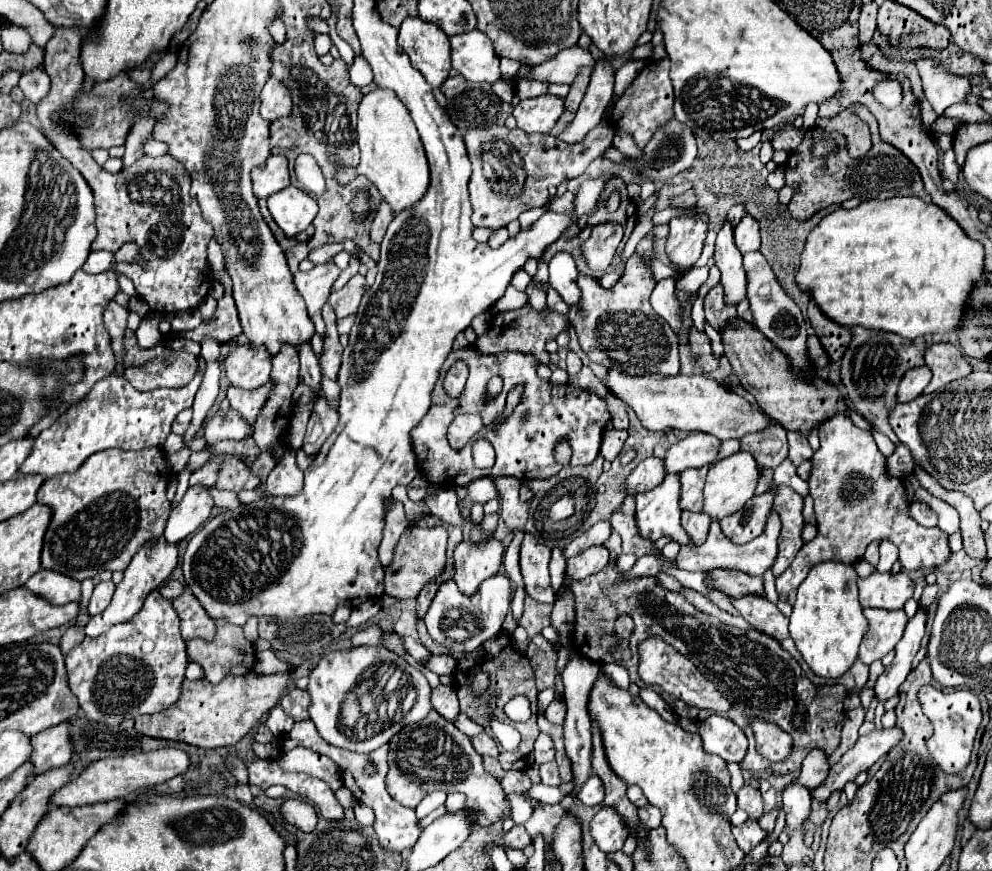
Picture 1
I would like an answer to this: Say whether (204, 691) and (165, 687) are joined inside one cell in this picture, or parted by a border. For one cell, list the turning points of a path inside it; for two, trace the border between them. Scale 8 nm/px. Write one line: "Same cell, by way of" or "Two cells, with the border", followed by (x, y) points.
Two cells, with the border (135, 720), (141, 715), (162, 713), (171, 705), (177, 703), (181, 698), (183, 681), (186, 679)

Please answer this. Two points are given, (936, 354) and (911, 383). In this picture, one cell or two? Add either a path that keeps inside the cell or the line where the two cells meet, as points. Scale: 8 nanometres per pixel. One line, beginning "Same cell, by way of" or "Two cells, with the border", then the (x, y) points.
Two cells, with the border (922, 394), (922, 392), (925, 390), (925, 387), (929, 385), (932, 379), (931, 370), (924, 364)

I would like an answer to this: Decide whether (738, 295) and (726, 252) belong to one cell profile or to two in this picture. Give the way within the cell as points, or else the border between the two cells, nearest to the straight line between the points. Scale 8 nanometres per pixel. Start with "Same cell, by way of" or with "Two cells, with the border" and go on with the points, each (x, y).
Same cell, by way of (735, 274)

